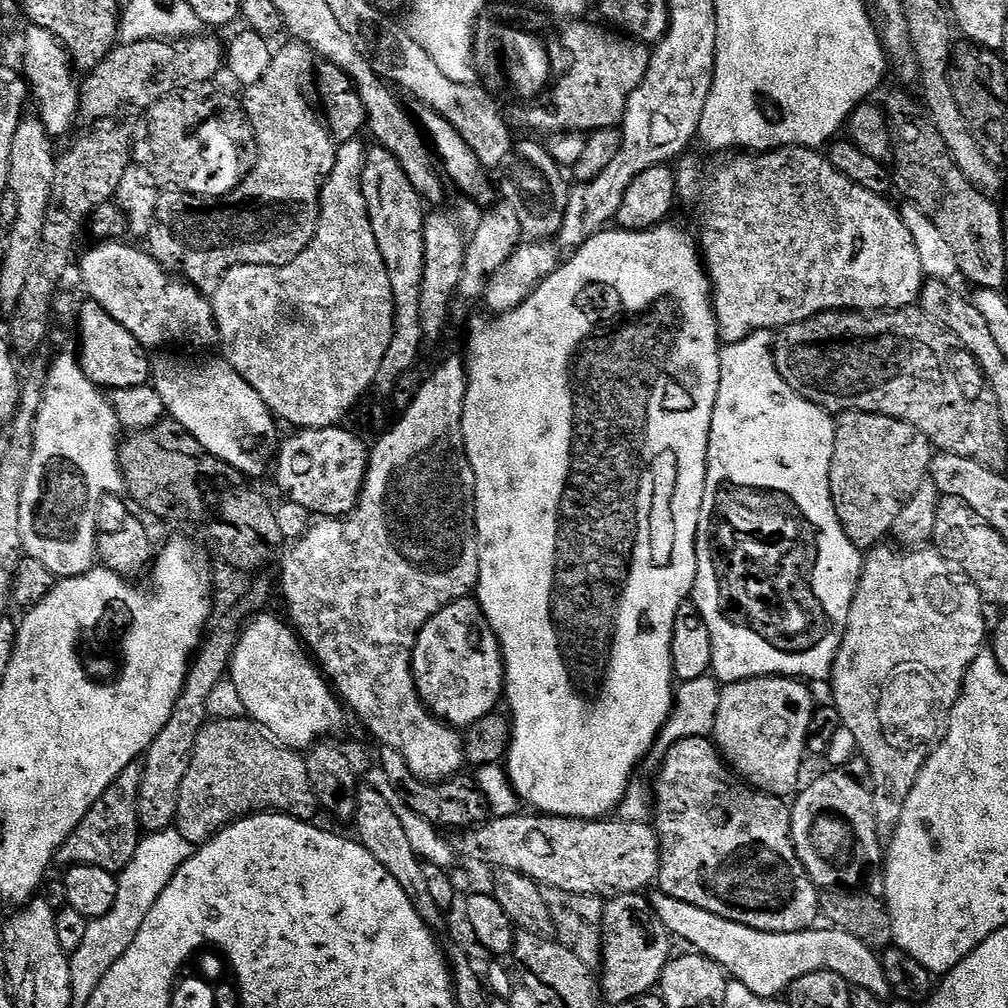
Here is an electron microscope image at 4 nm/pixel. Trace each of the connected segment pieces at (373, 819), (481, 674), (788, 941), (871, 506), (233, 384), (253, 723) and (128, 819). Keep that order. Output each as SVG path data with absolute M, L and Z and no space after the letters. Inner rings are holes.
M363 787L357 795L357 808L354 815L356 822L357 839L366 846L378 862L385 866L394 878L406 890L407 894L417 903L421 913L429 914L436 908L436 904L428 890L428 880L424 874L425 867L416 854L414 848L407 840L406 830L403 829L402 822L398 819L395 805L382 794L378 794L375 787Z
M465 598L455 600L446 606L422 630L416 639L414 654L412 655L412 673L416 679L416 689L424 705L445 724L457 729L467 730L471 724L478 722L478 718L486 718L497 711L502 697L505 695L504 687L504 653L500 651L500 639L490 622L484 617L484 612L475 599Z
M659 890L653 891L650 899L656 917L668 927L677 941L685 940L692 947L689 949L721 964L731 979L742 982L746 990L762 998L771 1000L779 997L787 993L788 987L798 982L798 978L806 978L806 974L815 972L836 972L846 978L853 988L870 990L882 998L892 996L892 987L884 973L884 961L877 949L866 946L866 942L854 938L854 934L831 926L817 926L806 932L786 934L763 932L742 926L730 918L710 914L710 910L702 910L702 906L678 902L678 898L670 898Z
M845 412L836 420L834 458L830 466L830 494L834 510L842 522L842 530L846 530L856 548L871 550L891 533L898 514L902 514L902 506L906 506L914 490L918 490L918 486L929 479L933 455L934 449L926 434L922 434L922 430L910 422L874 412Z
M168 354L153 359L150 383L162 398L165 413L190 430L210 454L222 458L222 462L234 466L245 476L257 478L267 468L269 471L278 451L278 420L258 390L223 358L215 360L208 356L205 360L191 360L188 356L164 355Z
M232 716L229 720L209 719L198 734L198 742L194 742L190 770L186 770L186 778L182 778L182 790L178 794L178 814L174 825L182 838L194 846L206 843L234 821L258 812L284 812L287 816L309 822L317 819L318 803L307 774L305 757L297 749L281 744L256 720L240 716Z
M135 760L130 762L130 766L126 766L126 770L122 770L122 774L118 774L118 778L114 778L114 782L110 782L110 786L102 794L102 798L98 798L98 802L94 802L94 806L90 806L86 818L82 818L82 822L78 822L78 826L70 834L70 838L60 847L59 863L64 863L64 866L85 864L101 867L102 870L115 874L119 874L127 866L130 858L134 858L134 850L138 850L142 839L142 829L138 818L138 790L142 786L143 773L143 763Z

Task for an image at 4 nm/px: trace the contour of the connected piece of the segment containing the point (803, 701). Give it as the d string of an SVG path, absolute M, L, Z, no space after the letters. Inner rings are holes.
M759 676L756 679L740 680L721 687L718 714L715 716L713 739L725 761L752 787L775 795L780 799L791 797L798 789L800 770L807 744L810 722L816 709L816 701L805 681L797 677Z

